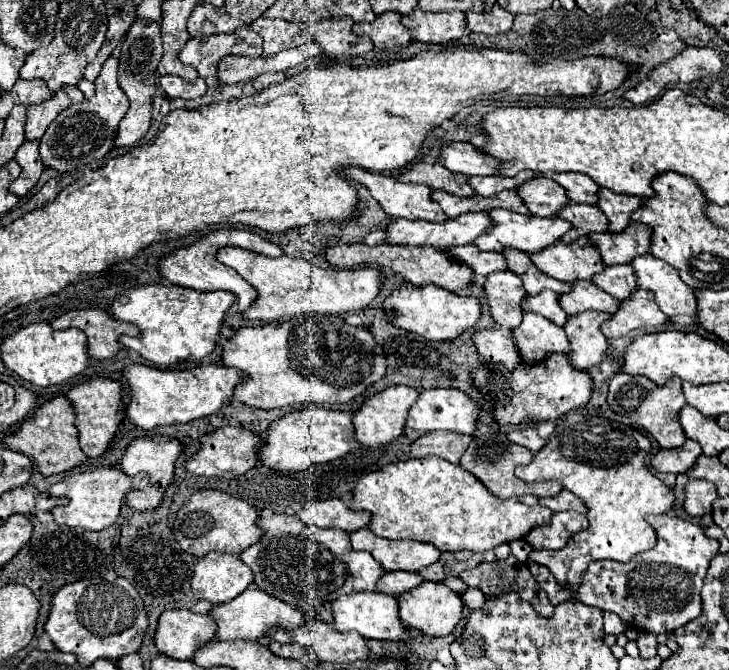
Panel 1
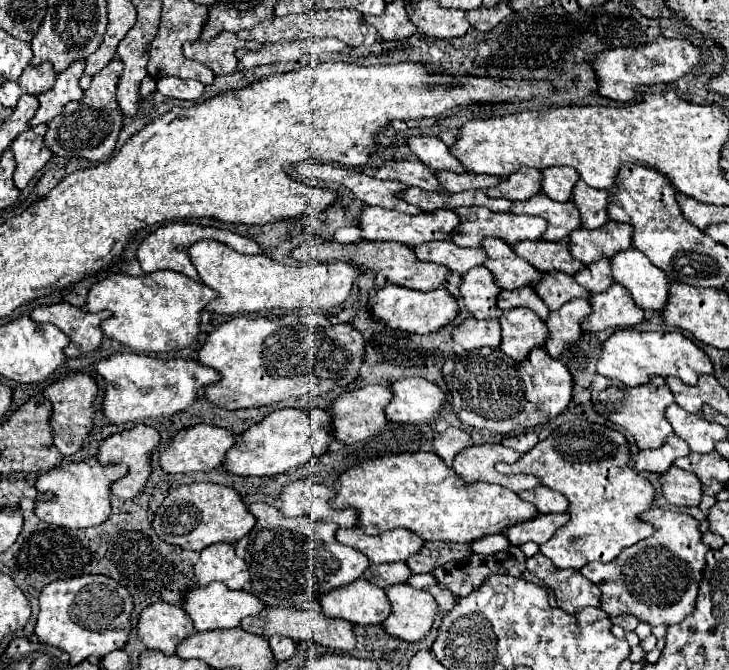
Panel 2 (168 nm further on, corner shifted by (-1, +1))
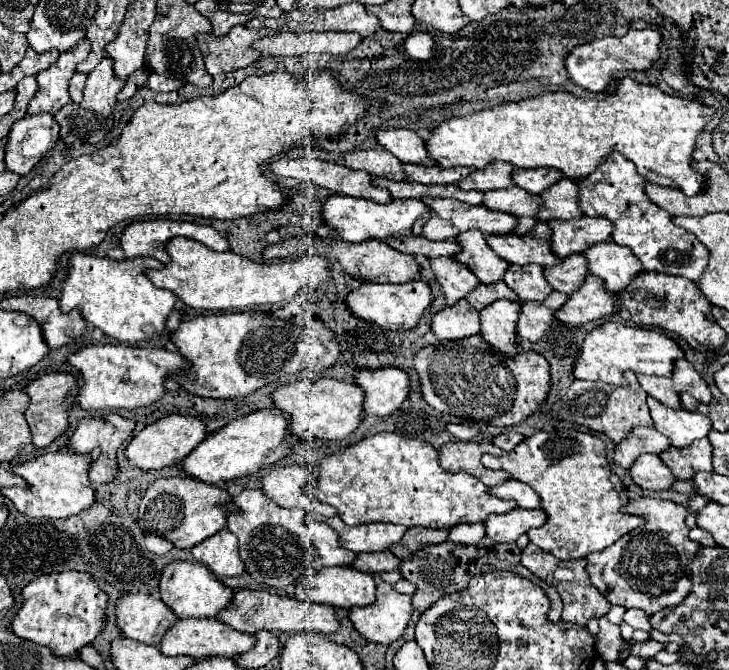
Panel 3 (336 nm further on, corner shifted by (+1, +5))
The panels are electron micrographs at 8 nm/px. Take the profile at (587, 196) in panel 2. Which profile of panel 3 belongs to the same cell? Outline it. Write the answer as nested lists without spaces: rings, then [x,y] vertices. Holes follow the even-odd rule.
[[[562,177],[556,185],[542,193],[544,203],[538,213],[538,219],[580,219],[584,213],[580,211],[580,187],[576,181]]]

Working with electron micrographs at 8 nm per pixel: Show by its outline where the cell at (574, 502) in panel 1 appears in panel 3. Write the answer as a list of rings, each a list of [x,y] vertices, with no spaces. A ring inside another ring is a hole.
[[[510,479],[498,487],[492,487],[490,491],[492,491],[492,495],[498,495],[500,499],[514,499],[518,503],[518,507],[522,507],[522,509],[540,507],[540,495],[536,495],[536,491],[532,491],[532,487],[528,487],[526,483],[520,483],[518,479]]]

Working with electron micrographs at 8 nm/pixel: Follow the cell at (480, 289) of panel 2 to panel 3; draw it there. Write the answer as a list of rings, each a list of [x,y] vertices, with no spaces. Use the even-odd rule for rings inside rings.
[[[432,259],[430,267],[436,273],[438,283],[444,287],[448,305],[458,303],[468,295],[468,291],[474,291],[480,285],[480,281],[476,281],[476,275],[464,269],[462,263],[456,263],[456,259]]]

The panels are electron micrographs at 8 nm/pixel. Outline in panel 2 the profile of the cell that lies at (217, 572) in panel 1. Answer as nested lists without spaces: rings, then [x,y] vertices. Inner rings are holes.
[[[216,543],[206,547],[200,553],[194,571],[196,571],[196,581],[200,585],[208,585],[210,581],[220,581],[230,589],[244,589],[244,585],[248,583],[246,563],[234,553],[232,543]]]

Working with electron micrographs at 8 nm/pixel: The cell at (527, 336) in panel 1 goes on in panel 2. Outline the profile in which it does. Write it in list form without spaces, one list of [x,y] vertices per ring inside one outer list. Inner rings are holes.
[[[524,307],[508,309],[498,321],[502,329],[500,349],[514,361],[526,359],[530,349],[542,347],[546,341],[544,321],[534,311],[526,311]]]

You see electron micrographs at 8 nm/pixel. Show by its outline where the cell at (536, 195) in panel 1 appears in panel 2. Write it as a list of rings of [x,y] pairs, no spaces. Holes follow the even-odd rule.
[[[522,167],[520,171],[504,177],[498,185],[488,187],[486,195],[510,199],[510,201],[530,199],[530,195],[538,193],[538,175],[540,175],[540,171],[534,171],[530,167]]]

